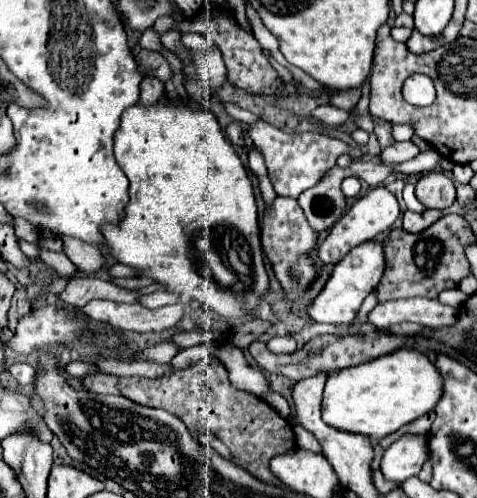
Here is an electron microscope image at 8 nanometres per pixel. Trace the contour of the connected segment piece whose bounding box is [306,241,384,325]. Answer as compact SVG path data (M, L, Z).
M366 241L358 247L354 247L342 261L338 261L324 285L324 289L318 293L318 297L306 307L306 313L312 321L316 323L330 323L330 325L350 325L356 315L358 309L362 305L362 301L366 299L366 295L370 291L376 289L378 281L382 279L384 273L384 247L382 243L374 243L374 241Z

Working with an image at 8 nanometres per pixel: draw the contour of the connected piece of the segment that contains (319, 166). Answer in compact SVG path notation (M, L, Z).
M262 119L256 121L254 125L250 125L248 133L252 137L253 144L262 153L270 181L274 185L274 191L280 197L298 197L308 187L316 185L322 179L322 175L336 165L336 159L342 153L352 153L354 159L362 157L360 149L352 149L346 143L342 143L340 139L332 139L322 133L289 133Z

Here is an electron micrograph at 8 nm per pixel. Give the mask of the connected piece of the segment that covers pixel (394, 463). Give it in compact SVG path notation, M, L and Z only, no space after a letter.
M402 435L396 439L382 457L382 473L392 481L406 481L420 473L422 465L430 459L426 435Z

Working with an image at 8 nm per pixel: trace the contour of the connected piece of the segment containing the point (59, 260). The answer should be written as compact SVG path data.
M40 247L39 251L40 259L44 259L48 265L52 265L52 267L58 271L58 275L66 275L68 279L76 277L78 269L76 269L74 263L64 255L64 252L49 251L44 247Z

